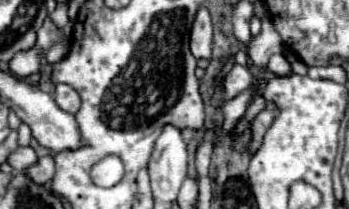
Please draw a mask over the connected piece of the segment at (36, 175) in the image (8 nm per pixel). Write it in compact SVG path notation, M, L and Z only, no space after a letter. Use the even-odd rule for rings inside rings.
M45 155L39 159L37 165L29 167L25 171L25 175L37 183L37 185L47 185L51 179L53 179L53 173L55 173L55 165L53 165L53 157L51 155Z

